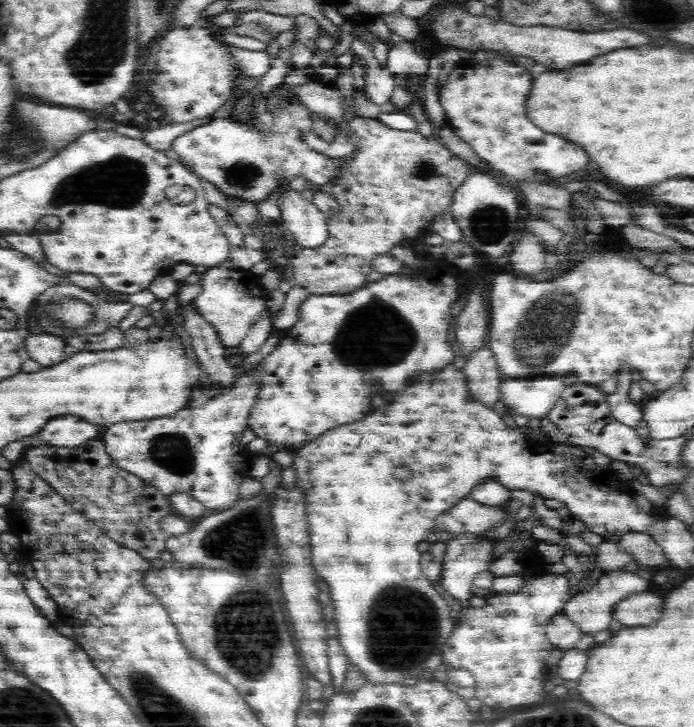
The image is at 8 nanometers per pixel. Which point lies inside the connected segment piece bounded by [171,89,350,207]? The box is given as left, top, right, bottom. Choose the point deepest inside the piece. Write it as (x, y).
(245, 164)

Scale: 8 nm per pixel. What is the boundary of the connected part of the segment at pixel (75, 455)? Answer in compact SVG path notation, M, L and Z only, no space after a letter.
M100 438L88 440L76 448L52 446L51 444L32 447L27 449L22 462L60 493L60 496L63 496L72 508L80 511L91 522L99 524L99 529L107 533L118 544L136 550L145 560L149 561L153 558L160 558L160 554L166 550L168 536L160 526L160 521L164 516L174 512L169 497L156 490L155 486L144 482L139 476L134 476L130 471L126 472L120 468L112 460Z

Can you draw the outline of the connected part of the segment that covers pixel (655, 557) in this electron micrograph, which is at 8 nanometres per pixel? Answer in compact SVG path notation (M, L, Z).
M627 532L617 543L622 552L632 554L637 564L656 567L666 562L662 547L645 532Z

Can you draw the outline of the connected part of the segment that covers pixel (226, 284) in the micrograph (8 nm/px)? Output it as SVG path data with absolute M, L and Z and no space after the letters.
M208 268L199 282L202 292L192 301L199 316L207 320L217 332L220 342L235 351L246 336L250 326L261 312L267 310L268 293L251 281L251 275L241 269Z

